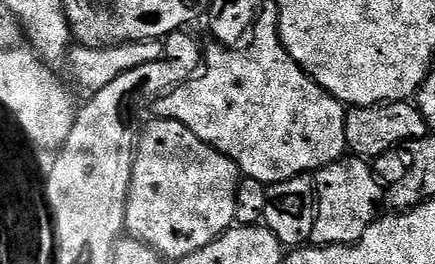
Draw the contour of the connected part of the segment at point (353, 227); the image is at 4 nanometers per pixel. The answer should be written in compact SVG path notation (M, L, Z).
M345 155L339 161L317 169L316 206L318 215L314 219L311 244L355 245L356 240L377 220L376 208L382 205L382 186L376 178L376 170L365 158Z

